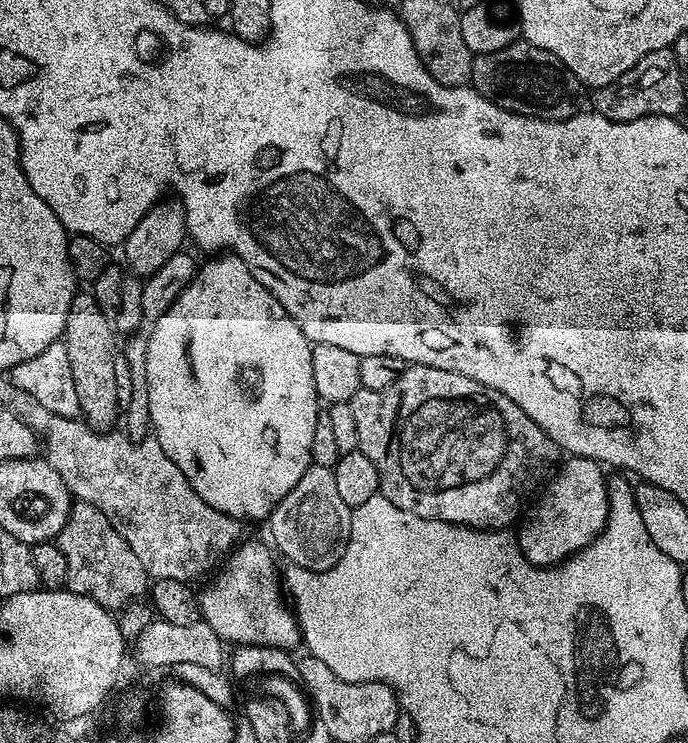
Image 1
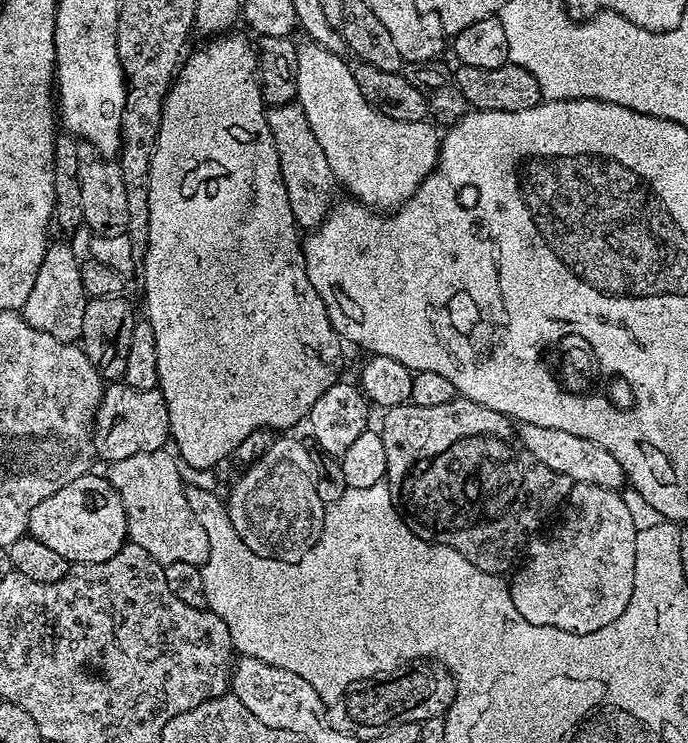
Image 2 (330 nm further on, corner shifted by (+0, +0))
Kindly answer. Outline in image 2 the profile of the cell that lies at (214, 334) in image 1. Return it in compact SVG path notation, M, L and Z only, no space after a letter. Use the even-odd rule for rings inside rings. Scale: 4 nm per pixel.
M221 34L215 38L209 39L202 48L198 49L192 57L189 55L187 59L181 63L172 82L172 89L168 91L168 96L164 100L164 109L162 110L162 122L158 130L158 138L154 146L154 154L150 162L150 174L148 175L148 209L150 210L150 234L148 235L148 245L146 246L146 262L145 262L145 292L142 295L144 308L148 311L146 321L153 327L155 349L157 350L158 360L158 380L159 390L166 398L166 410L170 414L170 440L174 445L175 451L178 453L179 459L185 465L189 464L192 468L212 468L215 464L223 462L227 456L231 457L236 451L236 447L242 442L246 442L246 438L250 438L250 434L261 430L277 430L276 428L292 428L296 423L303 421L309 410L314 406L314 402L318 402L318 398L322 398L322 394L326 394L326 390L330 390L330 386L334 386L341 379L340 376L340 344L342 345L341 336L336 333L334 326L328 317L326 306L322 302L322 298L318 298L318 290L314 290L314 286L310 286L310 278L306 274L306 262L304 261L304 250L302 247L302 236L298 231L298 225L294 218L294 210L290 210L290 198L286 198L286 186L282 182L282 174L278 166L278 150L274 150L274 134L270 134L270 126L268 125L268 108L264 99L264 93L260 90L260 82L256 71L256 52L243 40L240 36L232 36L234 34Z

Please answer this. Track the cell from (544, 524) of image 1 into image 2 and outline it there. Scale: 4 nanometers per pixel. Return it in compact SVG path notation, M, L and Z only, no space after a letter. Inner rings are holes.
M573 483L559 516L560 521L549 532L541 531L528 541L526 555L519 561L520 569L518 564L511 573L512 601L518 614L522 614L526 622L534 622L534 626L554 626L574 634L590 634L602 630L602 626L610 626L610 622L630 606L630 594L634 594L637 530L621 493L615 488L593 484Z

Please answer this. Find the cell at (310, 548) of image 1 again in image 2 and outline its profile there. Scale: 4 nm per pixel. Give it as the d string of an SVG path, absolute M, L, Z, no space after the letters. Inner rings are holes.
M273 439L272 445L262 454L262 458L251 461L248 468L232 484L226 495L228 517L242 542L254 550L262 558L274 558L287 564L301 560L318 542L324 529L324 513L326 506L322 498L318 498L314 478L314 462L310 462L309 445L300 440Z

